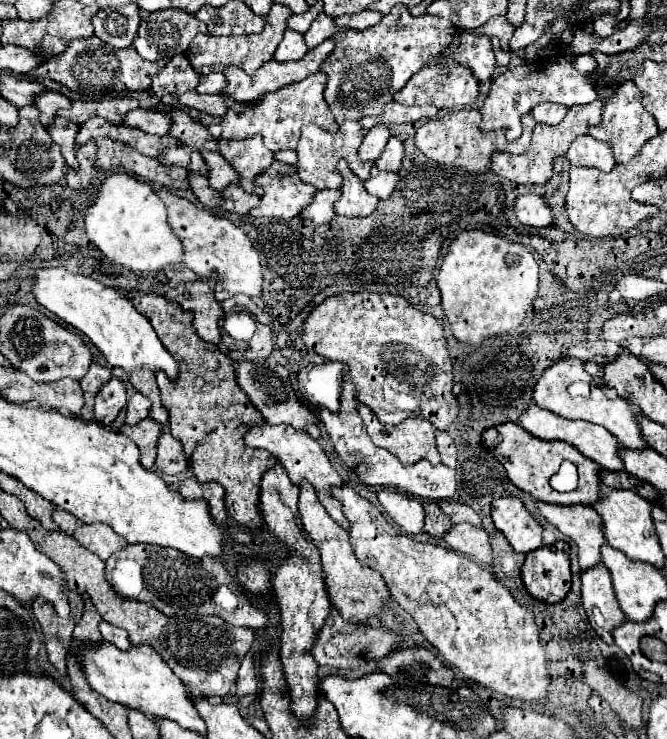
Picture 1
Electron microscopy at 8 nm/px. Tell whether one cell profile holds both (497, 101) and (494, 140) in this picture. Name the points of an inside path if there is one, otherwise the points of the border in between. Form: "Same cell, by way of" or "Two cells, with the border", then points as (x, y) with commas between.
Two cells, with the border (479, 107), (479, 110), (482, 115), (480, 128), (484, 132), (506, 130), (506, 136), (508, 140), (515, 140), (521, 136), (521, 117), (531, 112)

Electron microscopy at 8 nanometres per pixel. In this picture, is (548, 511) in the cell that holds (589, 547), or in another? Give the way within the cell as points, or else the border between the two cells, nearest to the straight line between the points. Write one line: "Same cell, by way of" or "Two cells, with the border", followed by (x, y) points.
Same cell, by way of (568, 529)

